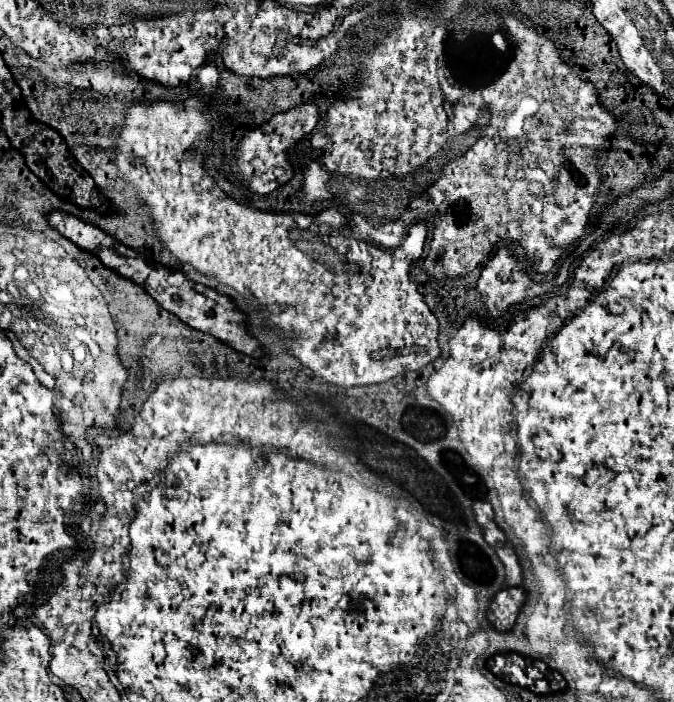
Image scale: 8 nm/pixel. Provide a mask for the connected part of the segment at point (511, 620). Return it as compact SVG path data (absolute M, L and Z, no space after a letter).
M508 587L500 591L488 609L488 619L498 631L510 631L516 625L518 613L526 603L528 591L524 587Z

